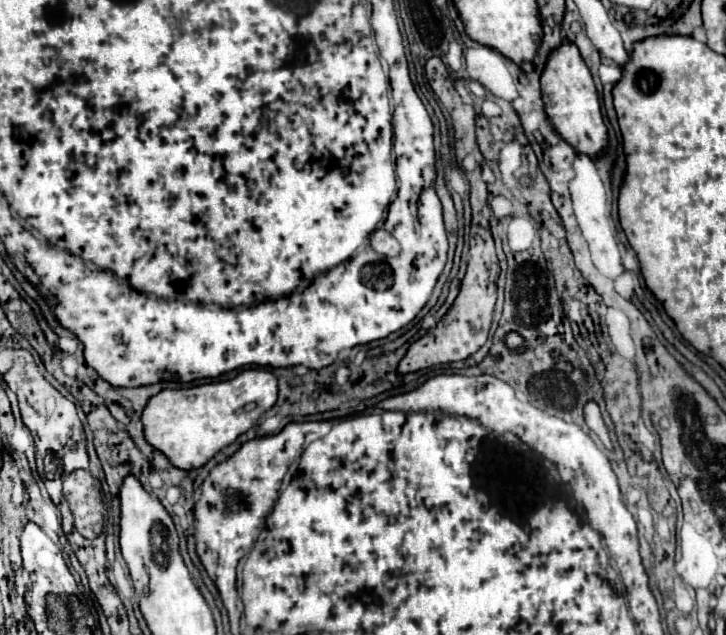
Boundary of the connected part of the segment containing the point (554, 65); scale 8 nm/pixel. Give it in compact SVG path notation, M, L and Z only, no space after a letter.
M565 40L559 48L551 50L547 64L541 74L541 92L545 102L545 112L553 124L553 128L569 142L577 152L585 152L595 158L607 146L607 128L601 116L601 104L597 96L597 88L593 84L591 72L581 58L579 48Z

